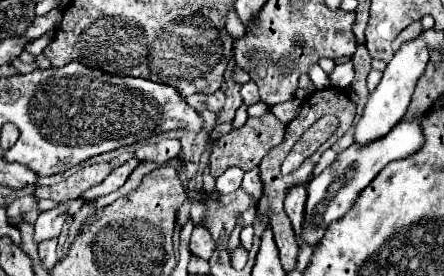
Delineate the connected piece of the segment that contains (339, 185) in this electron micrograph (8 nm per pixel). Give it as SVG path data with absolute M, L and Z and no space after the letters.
M423 114L417 116L411 122L399 122L383 140L377 140L367 146L349 146L343 150L333 164L329 164L319 176L313 176L307 184L307 202L305 202L305 216L303 216L303 228L299 234L299 240L317 246L327 230L327 226L349 212L349 208L355 204L359 192L363 192L371 180L393 160L407 158L415 154L423 146L423 130L421 130Z

